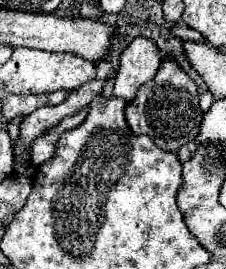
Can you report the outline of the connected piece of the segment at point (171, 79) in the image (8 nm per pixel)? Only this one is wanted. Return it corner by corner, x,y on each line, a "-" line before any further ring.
164,61
156,77
138,91
132,103
126,105
124,117
134,135
148,135
160,149
176,153
182,145
192,143
196,131
200,131
200,95
194,81
174,61

